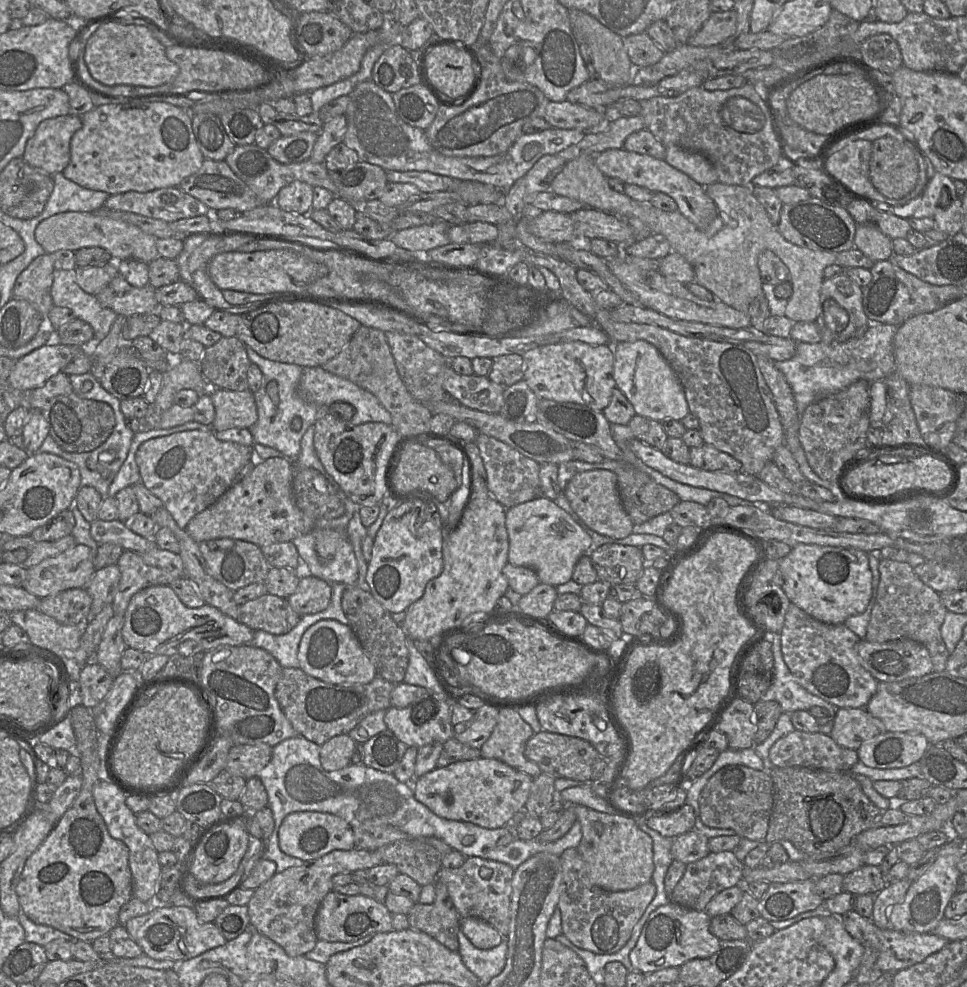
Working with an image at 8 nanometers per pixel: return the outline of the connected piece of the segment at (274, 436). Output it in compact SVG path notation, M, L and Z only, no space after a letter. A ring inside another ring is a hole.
M248 346L246 352L249 360L262 372L261 387L253 393L258 419L250 428L250 433L255 443L274 448L289 460L297 459L301 451L302 436L321 416L321 409L327 409L334 402L349 403L355 408L354 416L348 421L352 425L368 422L392 424L390 413L374 394L326 371L322 366L301 367L272 361L261 357Z

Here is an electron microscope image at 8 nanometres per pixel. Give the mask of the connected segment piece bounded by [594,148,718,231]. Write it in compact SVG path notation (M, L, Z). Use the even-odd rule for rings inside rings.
M620 148L609 149L597 154L594 161L608 178L618 178L626 184L635 184L652 192L662 192L669 195L676 202L679 211L702 231L705 231L718 216L718 208L706 193L705 187L668 164L666 160Z

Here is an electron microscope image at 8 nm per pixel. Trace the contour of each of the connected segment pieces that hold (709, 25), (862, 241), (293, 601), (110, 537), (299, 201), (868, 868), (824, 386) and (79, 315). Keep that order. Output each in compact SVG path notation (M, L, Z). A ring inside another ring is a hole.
M731 9L712 12L701 29L692 36L687 44L693 46L719 45L729 39L736 31L737 14Z
M873 223L858 224L854 245L874 261L888 260L894 253L892 239Z
M310 575L300 579L296 591L289 596L291 608L300 616L325 610L331 601L332 584Z
M97 519L92 522L91 536L98 544L117 544L124 550L131 550L138 554L158 547L154 539L147 539L134 533L126 523L119 519L112 521Z
M293 181L279 191L274 203L286 212L309 215L312 200L313 187L302 181Z
M863 865L843 878L843 891L855 895L876 895L885 886L880 866Z
M872 323L862 336L838 344L796 342L795 355L791 359L775 361L792 389L799 417L810 404L836 394L856 381L885 380L894 373L892 340L898 326Z
M55 269L50 293L54 305L69 308L75 318L92 327L92 345L98 344L107 336L118 316L113 310L103 307L96 296L80 288L76 282L75 269Z

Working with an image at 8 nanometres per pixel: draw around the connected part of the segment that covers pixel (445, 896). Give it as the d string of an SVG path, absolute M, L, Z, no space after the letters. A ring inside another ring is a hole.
M434 882L436 897L432 904L416 903L408 913L410 928L422 931L451 951L458 951L460 916L449 896L447 887Z

